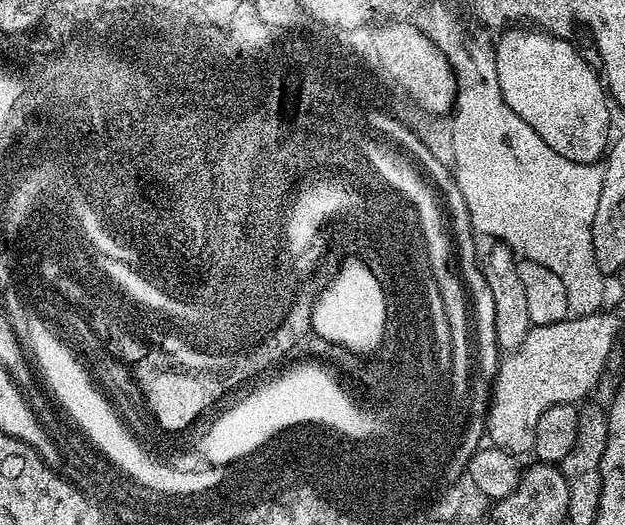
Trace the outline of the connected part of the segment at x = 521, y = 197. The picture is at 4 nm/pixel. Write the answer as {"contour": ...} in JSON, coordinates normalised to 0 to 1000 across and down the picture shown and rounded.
{"contour":[[[778,147],[778,154],[758,154],[752,177],[739,185],[739,208],[726,202],[723,211],[733,217],[733,335],[726,347],[742,371],[742,387],[749,387],[760,446],[779,444],[779,453],[802,455],[830,491],[877,509],[877,516],[902,539],[909,577],[920,598],[958,594],[965,587],[963,556],[970,543],[950,491],[947,425],[960,387],[965,316],[910,307],[878,284],[864,257],[858,257],[858,250],[851,250],[851,242],[813,204],[803,187],[800,158],[790,162],[784,147]]]}

